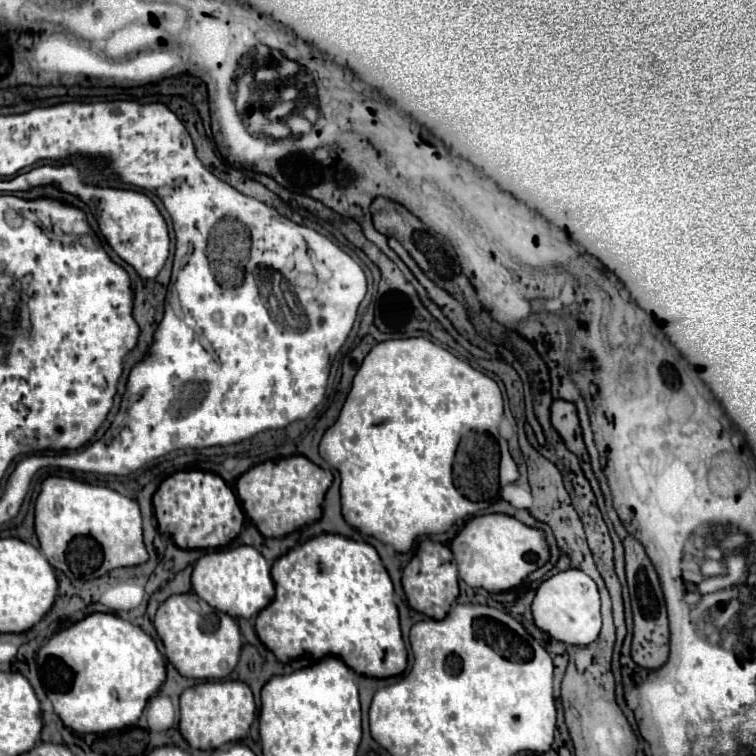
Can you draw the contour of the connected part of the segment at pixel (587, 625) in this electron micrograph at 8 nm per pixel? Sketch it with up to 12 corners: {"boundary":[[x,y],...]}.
{"boundary":[[578,568],[540,584],[534,624],[586,646],[602,628],[600,594]]}

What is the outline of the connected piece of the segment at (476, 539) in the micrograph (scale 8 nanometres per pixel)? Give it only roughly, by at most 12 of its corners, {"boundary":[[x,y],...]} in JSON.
{"boundary":[[484,514],[450,542],[458,576],[502,592],[548,562],[544,532]]}

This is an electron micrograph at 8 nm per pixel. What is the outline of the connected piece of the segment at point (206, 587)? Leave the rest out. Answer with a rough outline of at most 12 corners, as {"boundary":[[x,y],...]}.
{"boundary":[[252,546],[206,552],[192,590],[232,618],[274,598],[266,559]]}

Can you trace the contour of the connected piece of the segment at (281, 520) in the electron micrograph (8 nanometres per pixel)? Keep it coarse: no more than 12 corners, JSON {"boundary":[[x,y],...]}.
{"boundary":[[306,456],[252,466],[236,480],[266,538],[320,518],[332,472]]}

